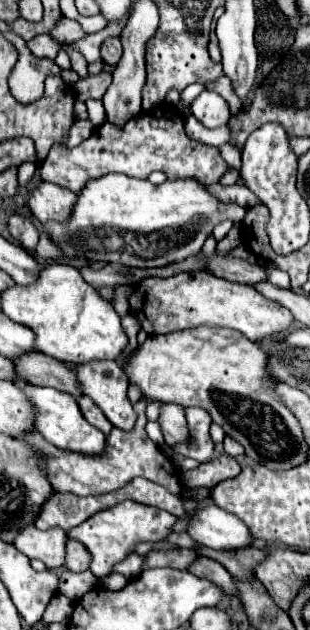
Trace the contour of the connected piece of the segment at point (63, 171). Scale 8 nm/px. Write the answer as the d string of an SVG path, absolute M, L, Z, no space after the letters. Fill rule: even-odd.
M155 106L147 112L137 114L121 130L105 122L95 128L95 132L75 148L55 144L47 158L39 166L41 180L55 182L75 194L99 176L109 172L123 172L133 178L147 178L153 170L161 170L169 180L195 178L201 184L215 184L227 171L228 165L221 157L219 148L205 146L191 140L185 134L185 118L175 106Z

